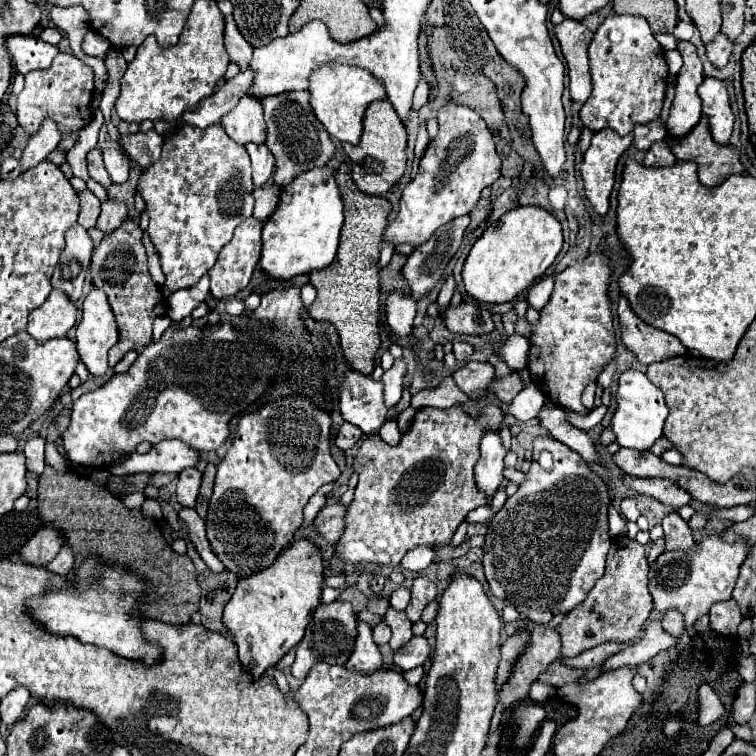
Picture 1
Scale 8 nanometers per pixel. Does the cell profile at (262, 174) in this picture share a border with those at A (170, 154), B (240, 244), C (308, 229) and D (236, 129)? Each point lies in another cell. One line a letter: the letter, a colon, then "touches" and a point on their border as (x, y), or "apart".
A: touches (251, 165)
B: apart
C: apart
D: touches (254, 142)

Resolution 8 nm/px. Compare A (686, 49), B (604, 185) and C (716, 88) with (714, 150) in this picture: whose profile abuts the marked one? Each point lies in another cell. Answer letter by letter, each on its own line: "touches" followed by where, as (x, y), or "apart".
A: touches (689, 132)
B: apart
C: touches (711, 132)

